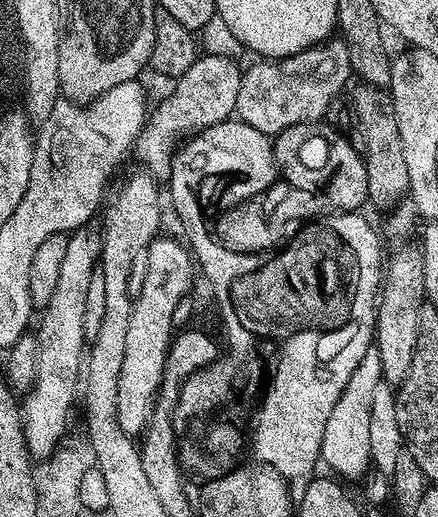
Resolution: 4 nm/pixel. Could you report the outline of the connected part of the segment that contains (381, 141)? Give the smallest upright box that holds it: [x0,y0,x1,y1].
[351,82,409,209]

